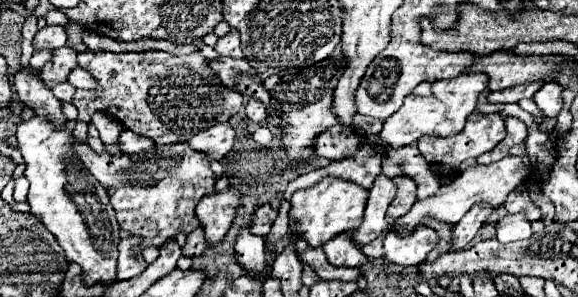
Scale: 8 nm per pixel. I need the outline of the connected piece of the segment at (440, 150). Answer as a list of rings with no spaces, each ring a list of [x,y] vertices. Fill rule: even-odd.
[[[476,111],[468,117],[466,127],[452,137],[424,135],[418,141],[418,151],[426,157],[428,163],[438,163],[438,165],[444,165],[448,169],[458,169],[464,159],[480,157],[482,153],[492,151],[504,137],[506,137],[506,129],[504,129],[504,117],[500,113],[480,113],[480,111]]]

